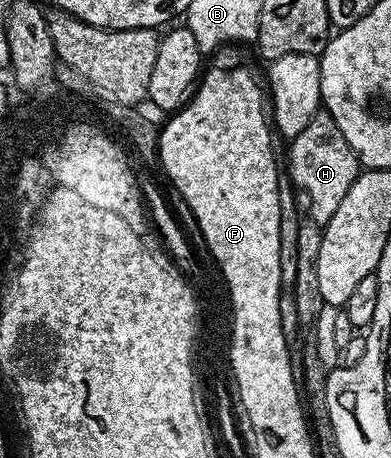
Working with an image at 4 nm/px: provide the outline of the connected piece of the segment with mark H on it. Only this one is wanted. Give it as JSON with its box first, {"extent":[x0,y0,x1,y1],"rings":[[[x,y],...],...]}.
{"extent":[284,110,360,226],"rings":[[[319,110],[312,122],[308,122],[308,126],[304,126],[304,130],[289,141],[288,147],[290,153],[286,156],[286,164],[284,160],[284,168],[294,184],[294,191],[304,201],[305,211],[306,208],[310,211],[309,219],[319,226],[325,226],[332,214],[336,214],[340,202],[344,202],[344,194],[348,194],[352,182],[356,182],[360,171],[356,154],[352,146],[348,146],[344,134],[340,134],[340,126],[336,126],[332,114],[325,110]]]}

